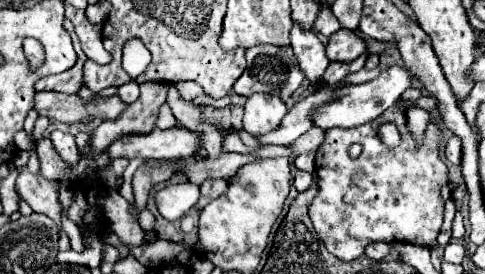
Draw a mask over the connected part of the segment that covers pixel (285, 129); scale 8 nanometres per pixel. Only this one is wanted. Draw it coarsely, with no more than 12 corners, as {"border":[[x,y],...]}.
{"border":[[320,85],[298,101],[276,131],[258,137],[262,145],[292,145],[312,127],[312,107],[338,89]]}

